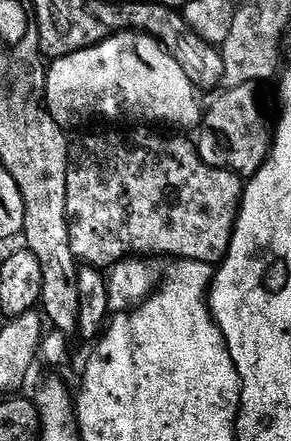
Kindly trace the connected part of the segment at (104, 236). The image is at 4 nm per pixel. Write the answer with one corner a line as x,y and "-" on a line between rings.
98,132
95,136
82,136
77,141
76,139
70,145
70,157
68,158
68,174
66,175
66,221
68,222
68,238
72,246
72,254
83,265
93,266
99,270
106,270
111,265
117,263
118,260
123,260
126,257
133,257
135,254
153,254
155,257
163,258
162,256
174,256
173,258
181,258
183,260
199,260
211,266
217,265
225,256
230,239
234,233
234,223
238,217
238,207
242,201
242,186
243,177
237,176
236,173
231,172
229,168
217,168
216,166
208,166
208,162
204,162
198,157
198,149
193,139
185,140
182,136
157,136
154,132

